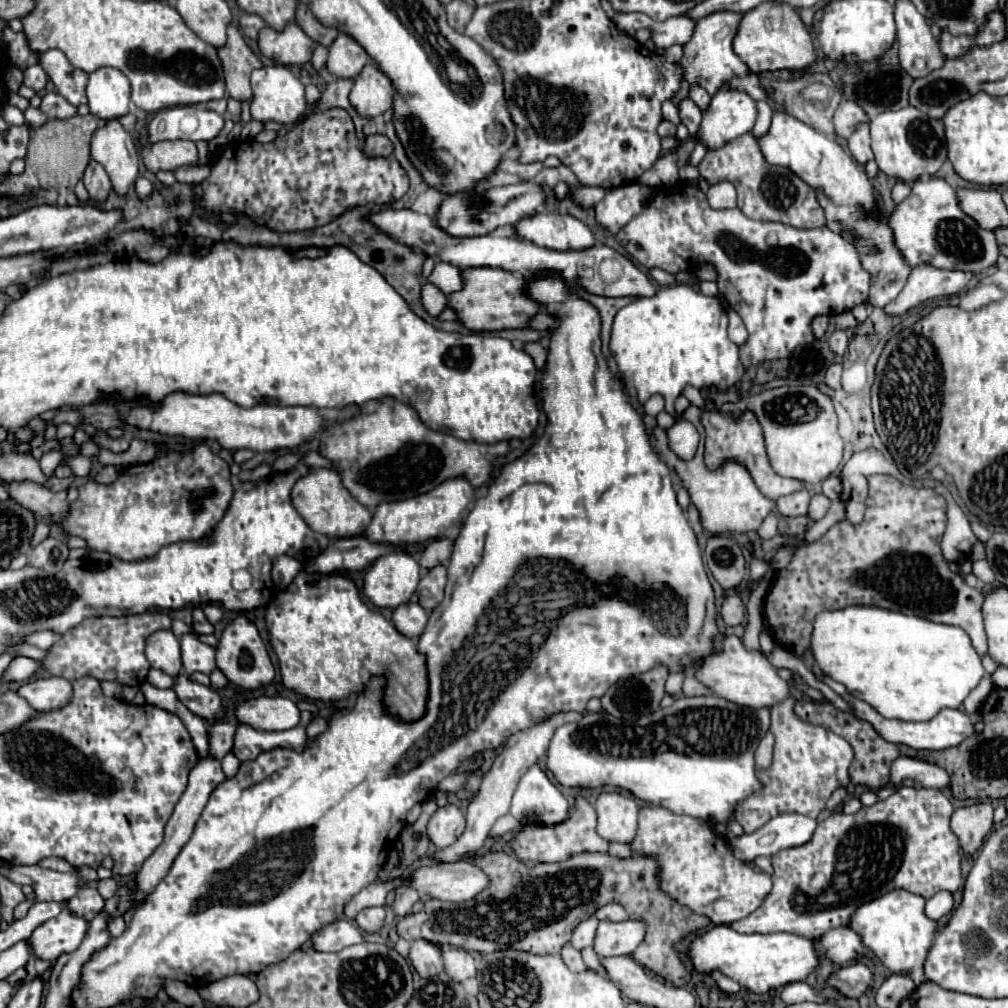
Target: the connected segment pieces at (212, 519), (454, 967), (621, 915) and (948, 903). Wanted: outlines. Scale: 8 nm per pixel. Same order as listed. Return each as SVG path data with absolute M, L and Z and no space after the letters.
M198 444L188 454L168 452L164 458L152 460L148 464L128 466L122 476L112 484L98 484L88 480L78 488L80 496L70 504L70 510L64 518L64 532L68 536L78 536L86 540L90 550L108 552L120 560L140 560L154 556L160 548L182 542L182 540L200 540L208 530L216 526L220 516L224 516L232 500L230 484L230 466L226 460L216 456L206 444Z
M452 948L452 950L446 950L442 958L444 958L444 970L452 980L464 982L476 976L476 962L470 952L462 948Z
M616 902L598 908L594 916L596 916L598 920L612 920L612 922L620 922L620 920L626 920L626 918L628 918L626 910L624 910L620 904L616 904Z
M938 892L932 898L926 900L926 916L930 920L940 920L944 914L948 914L954 908L954 898L950 892Z

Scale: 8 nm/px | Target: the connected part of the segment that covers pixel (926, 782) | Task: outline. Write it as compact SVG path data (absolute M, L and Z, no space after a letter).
M900 756L892 762L892 782L896 786L944 790L950 786L950 776L944 768L936 764Z

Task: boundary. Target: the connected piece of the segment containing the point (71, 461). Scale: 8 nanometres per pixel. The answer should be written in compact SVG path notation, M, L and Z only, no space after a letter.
M78 456L78 458L64 458L64 460L68 462L68 466L70 466L76 474L80 474L80 478L90 476L90 472L92 472L92 462L90 462L90 458Z

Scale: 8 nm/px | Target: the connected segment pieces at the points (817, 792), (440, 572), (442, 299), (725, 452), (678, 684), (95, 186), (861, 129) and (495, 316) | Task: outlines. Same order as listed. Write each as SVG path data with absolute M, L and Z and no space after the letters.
M792 696L772 706L772 716L784 716L784 720L772 720L770 724L770 732L778 734L774 744L774 762L770 768L756 770L762 788L744 798L734 810L734 818L742 824L744 832L754 832L784 812L798 812L816 818L824 810L830 794L850 784L848 766L854 758L854 752L842 736L800 720L794 712Z
M442 564L430 568L420 580L418 596L420 596L420 606L424 606L426 612L432 612L432 608L440 604L444 596L444 584L446 584L446 566Z
M432 284L422 286L422 306L430 316L438 316L446 308L446 296Z
M744 410L740 416L724 416L718 412L704 412L702 414L702 426L706 430L706 466L708 470L718 470L724 462L738 462L744 468L748 468L748 472L752 474L752 480L756 482L756 486L760 488L760 492L770 498L770 500L778 500L780 496L792 494L796 490L802 488L802 482L792 480L792 478L782 478L778 476L766 456L766 444L764 444L764 432L762 426L756 418L756 414L752 410Z
M684 670L670 674L670 676L668 676L668 680L666 680L666 692L668 692L668 694L672 694L672 696L680 696L680 688L682 688L684 676L686 676L686 674L684 674Z
M90 160L90 164L88 164L82 180L84 180L84 184L86 184L92 200L98 200L98 202L106 200L112 184L110 184L110 178L108 178L108 174L106 174L106 170L104 170L102 164L98 164L96 160Z
M860 122L860 124L858 124L858 128L856 128L856 130L852 132L852 136L848 138L848 148L850 148L850 154L852 154L860 164L866 164L866 160L872 158L868 122Z
M464 268L462 280L462 290L448 294L448 306L456 312L456 318L472 332L524 328L528 318L540 310L540 304L536 304L524 292L524 276L516 272L502 268Z

